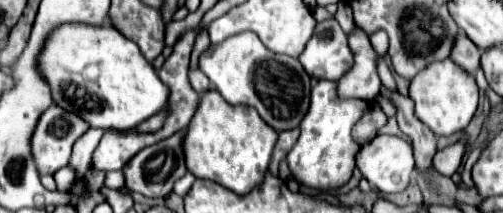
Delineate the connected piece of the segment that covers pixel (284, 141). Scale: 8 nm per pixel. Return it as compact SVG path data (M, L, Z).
M289 129L289 131L281 131L279 133L279 139L277 139L277 145L273 149L273 155L271 155L271 163L269 163L269 171L277 173L277 167L279 167L279 161L287 157L287 153L293 149L295 141L299 139L299 129Z

